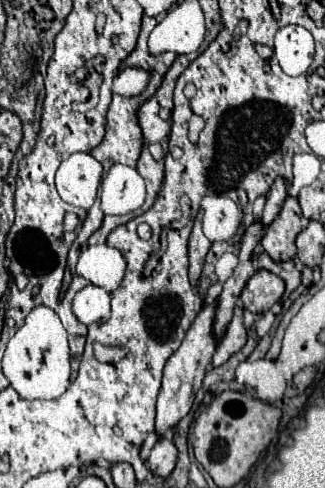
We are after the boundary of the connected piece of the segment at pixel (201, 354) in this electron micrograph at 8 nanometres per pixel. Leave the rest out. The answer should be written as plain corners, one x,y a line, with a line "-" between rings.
214,300
212,304
206,304
196,320
192,322
190,330
186,332
186,338
182,342
182,346
178,348
176,354
172,354
172,358
166,362
164,368
164,378
162,378
162,390
158,394
158,414
156,414
156,432
162,436
170,426
176,426
180,418
184,418
190,412
190,406
194,402
194,396
198,392
198,388
202,386
202,378
206,372
206,366
210,366
212,356
216,352
218,340
212,334
212,326
214,326
214,318
216,318
216,306
218,302

